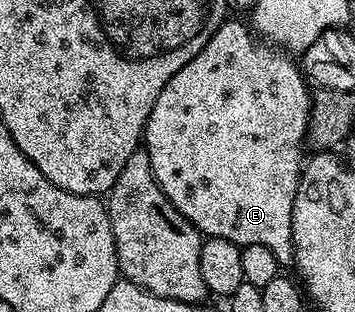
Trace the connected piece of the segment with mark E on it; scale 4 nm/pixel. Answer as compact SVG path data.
M229 18L212 34L210 41L206 41L204 48L189 63L182 65L182 69L178 69L178 73L174 73L174 77L170 77L166 89L162 89L162 93L158 93L158 101L154 101L154 109L150 109L150 117L144 126L142 147L148 152L153 177L156 178L162 193L172 202L174 209L182 217L193 223L202 236L225 239L231 243L237 243L241 248L246 245L266 245L266 249L270 249L270 253L274 253L274 257L280 264L288 265L294 259L292 250L294 197L300 184L302 164L306 159L306 154L304 155L303 149L300 148L300 142L305 142L308 133L312 95L301 68L297 64L296 67L292 64L293 56L291 54L261 41L255 30L245 20L245 24L240 20L243 18L232 18Z

